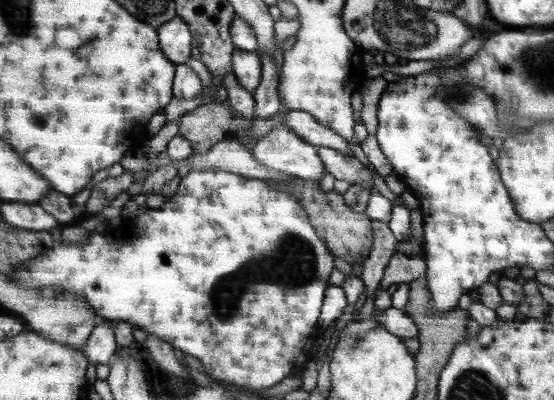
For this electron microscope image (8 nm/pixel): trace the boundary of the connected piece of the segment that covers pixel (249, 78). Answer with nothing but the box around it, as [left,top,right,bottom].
[232,48,262,93]

